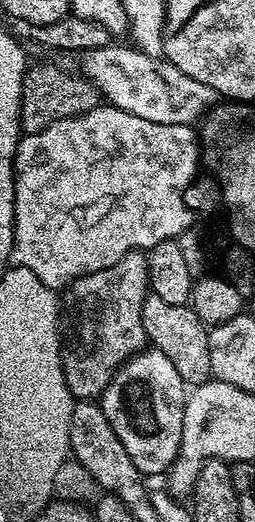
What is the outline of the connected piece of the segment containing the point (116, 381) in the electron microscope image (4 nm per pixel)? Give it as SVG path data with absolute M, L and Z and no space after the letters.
M147 348L141 353L134 354L110 380L110 386L102 392L100 406L106 413L115 433L119 435L132 463L142 475L148 473L165 474L173 465L181 452L182 428L184 427L184 411L188 385L176 363L160 349Z

